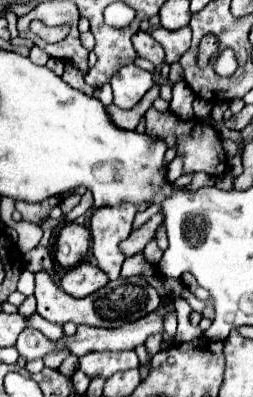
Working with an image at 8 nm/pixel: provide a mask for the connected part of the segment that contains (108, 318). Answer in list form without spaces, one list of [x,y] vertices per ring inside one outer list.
[[[36,272],[36,290],[34,290],[36,302],[38,302],[38,314],[54,324],[74,322],[74,324],[88,324],[98,328],[118,328],[120,324],[128,324],[132,320],[138,320],[150,312],[154,312],[160,306],[160,294],[154,286],[144,282],[142,276],[132,278],[118,278],[110,280],[104,288],[98,292],[86,296],[86,298],[72,298],[60,286],[46,274]]]

